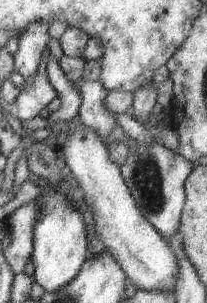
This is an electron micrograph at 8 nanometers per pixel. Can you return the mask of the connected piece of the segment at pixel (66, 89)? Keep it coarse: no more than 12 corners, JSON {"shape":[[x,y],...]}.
{"shape":[[50,50],[45,68],[60,108],[47,120],[67,123],[82,102],[78,85],[64,76]]}

